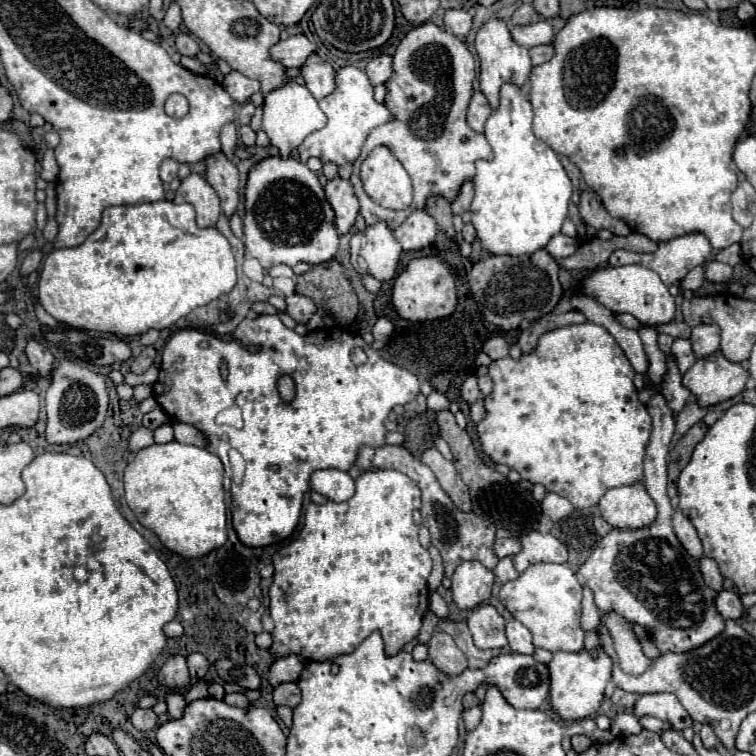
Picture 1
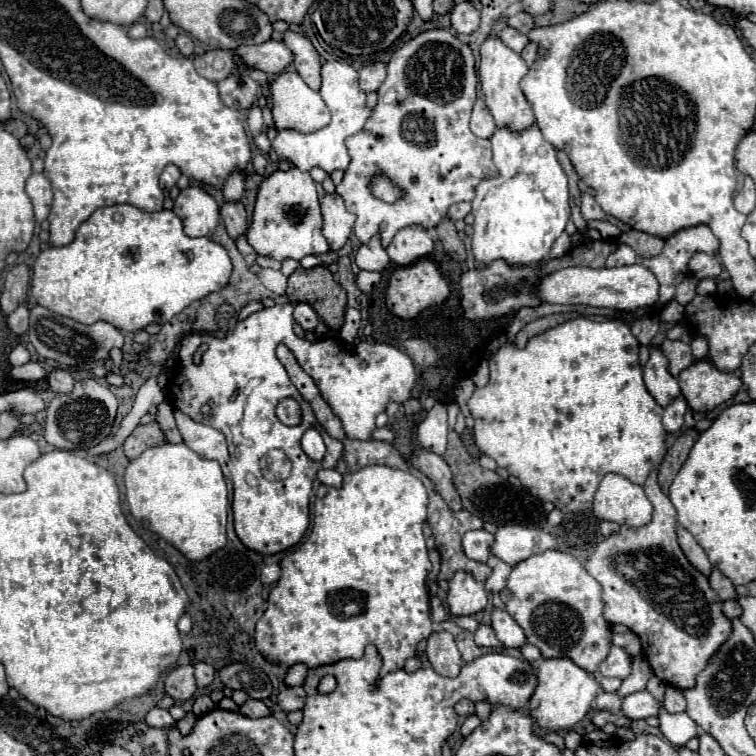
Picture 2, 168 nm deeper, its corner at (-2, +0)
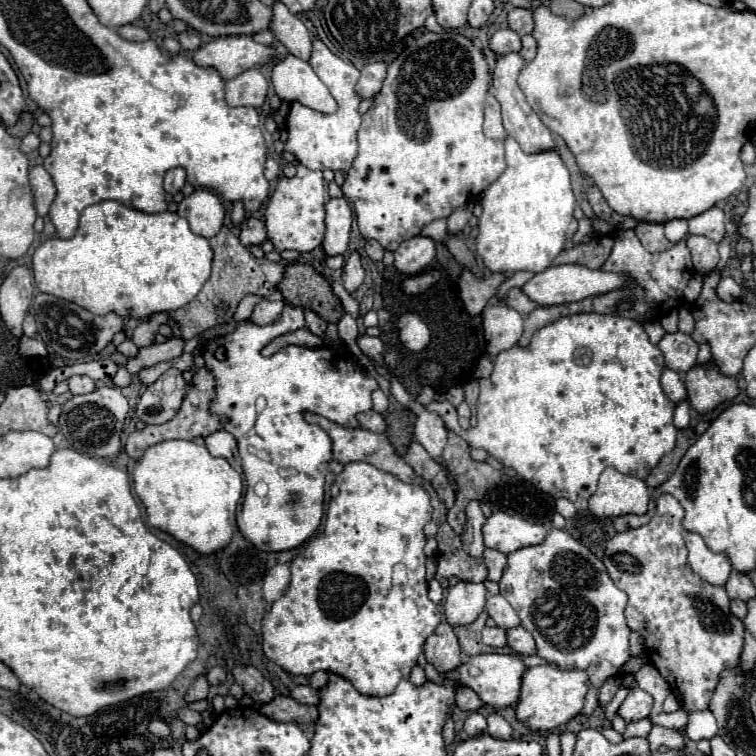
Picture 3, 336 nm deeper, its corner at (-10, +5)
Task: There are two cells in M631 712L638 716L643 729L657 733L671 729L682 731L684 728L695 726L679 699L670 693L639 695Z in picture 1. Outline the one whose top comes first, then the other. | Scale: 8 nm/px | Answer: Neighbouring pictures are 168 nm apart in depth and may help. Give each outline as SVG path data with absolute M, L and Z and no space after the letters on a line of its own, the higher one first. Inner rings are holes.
M670 693L639 695L639 699L632 706L631 712L639 719L643 716L653 716L662 721L668 721L677 731L695 726L693 719L683 708L679 699Z
M643 716L640 719L643 729L651 730L657 733L663 733L665 730L673 729L673 725L670 725L668 721L662 721L659 718L653 716Z

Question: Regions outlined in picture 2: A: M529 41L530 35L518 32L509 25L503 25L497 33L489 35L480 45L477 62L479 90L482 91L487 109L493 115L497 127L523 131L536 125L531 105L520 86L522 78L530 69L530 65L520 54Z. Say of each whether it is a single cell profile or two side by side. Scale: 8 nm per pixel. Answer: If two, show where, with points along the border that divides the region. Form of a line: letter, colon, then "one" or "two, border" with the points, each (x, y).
A: two, border (497, 33), (497, 36), (506, 45), (519, 53)

